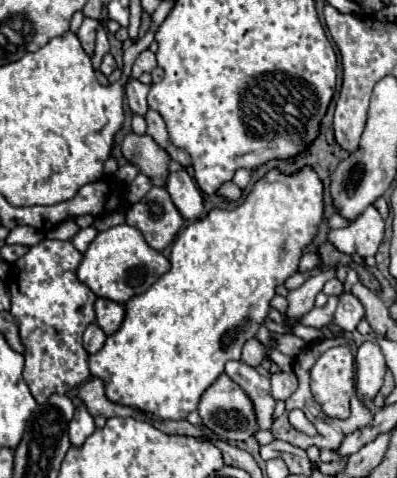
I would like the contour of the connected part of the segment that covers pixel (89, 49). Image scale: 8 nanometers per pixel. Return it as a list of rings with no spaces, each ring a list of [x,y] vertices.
[[[84,18],[80,30],[78,30],[78,40],[84,48],[84,52],[88,56],[94,54],[94,38],[96,38],[96,26],[98,26],[98,20],[92,20],[92,18]]]

